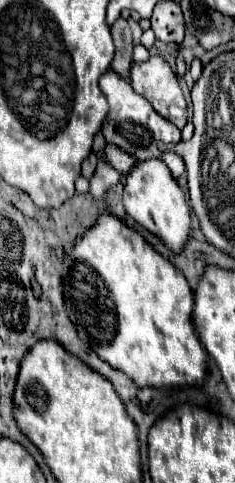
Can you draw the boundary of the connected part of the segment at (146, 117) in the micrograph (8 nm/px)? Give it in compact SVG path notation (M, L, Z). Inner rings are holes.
M107 72L103 78L101 78L101 90L109 102L109 114L105 118L105 124L103 124L103 136L107 140L107 144L115 144L127 152L131 152L133 156L137 156L139 160L149 160L149 158L157 158L161 162L167 164L167 168L171 170L173 178L179 178L185 170L185 164L181 160L179 154L175 152L161 152L159 144L177 144L181 142L181 130L173 124L169 124L165 118L161 118L153 106L143 98L139 96L131 84L127 80L123 80L121 76L117 76L115 72Z

